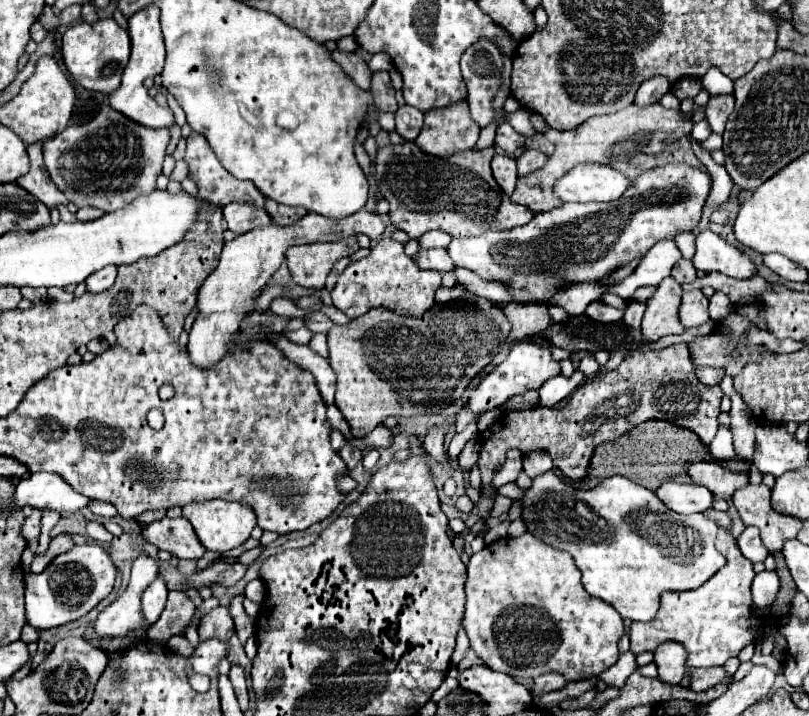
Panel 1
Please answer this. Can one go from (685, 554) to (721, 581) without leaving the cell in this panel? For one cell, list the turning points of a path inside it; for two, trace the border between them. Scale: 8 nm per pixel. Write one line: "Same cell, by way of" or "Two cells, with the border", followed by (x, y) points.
Two cells, with the border (704, 584), (726, 564), (726, 559), (715, 545), (719, 527)

